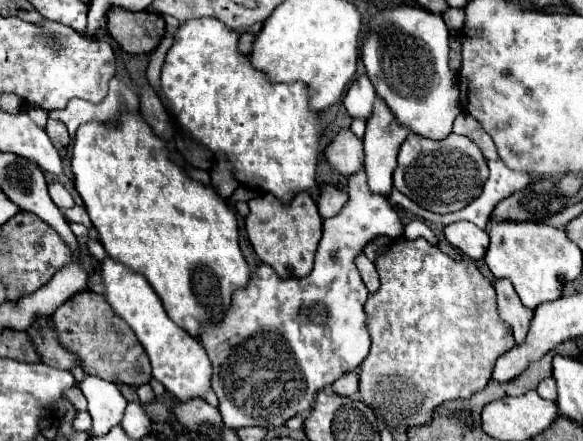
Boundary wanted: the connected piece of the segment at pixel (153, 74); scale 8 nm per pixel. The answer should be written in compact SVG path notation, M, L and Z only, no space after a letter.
M168 30L166 36L162 38L160 46L156 48L156 52L150 56L150 64L148 64L148 80L158 96L160 96L160 70L162 70L162 62L164 62L164 56L170 46L172 46L172 32Z

